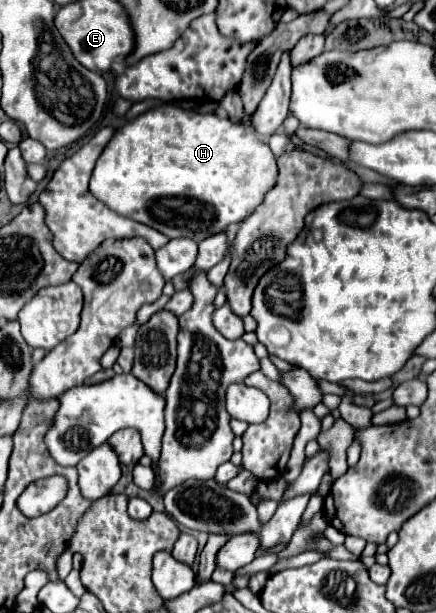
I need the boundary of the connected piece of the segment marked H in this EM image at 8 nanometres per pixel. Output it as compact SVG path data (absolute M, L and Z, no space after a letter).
M165 104L165 106L159 106L159 108L153 108L145 114L141 114L137 120L129 122L127 126L123 126L113 138L111 142L107 144L107 150L101 154L101 158L97 160L97 166L93 170L93 176L91 176L91 184L89 184L89 190L93 192L93 196L103 202L107 208L111 208L113 212L121 214L121 216L127 216L127 218L133 218L141 224L147 224L163 234L167 234L169 238L191 238L195 242L201 242L213 234L219 234L223 232L229 224L241 224L245 218L249 218L255 208L263 202L265 194L277 184L277 158L273 156L271 148L267 146L267 142L259 140L255 136L255 132L241 124L241 122L235 122L223 114L201 114L201 112L191 112L191 110L183 110L183 108L177 108L177 106L171 106L171 104Z

